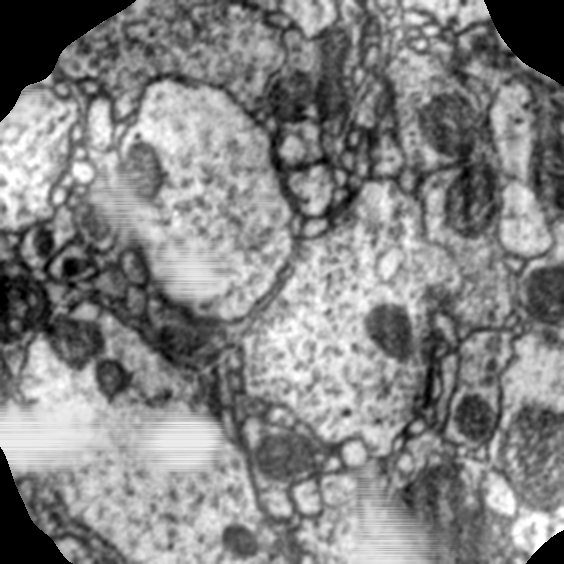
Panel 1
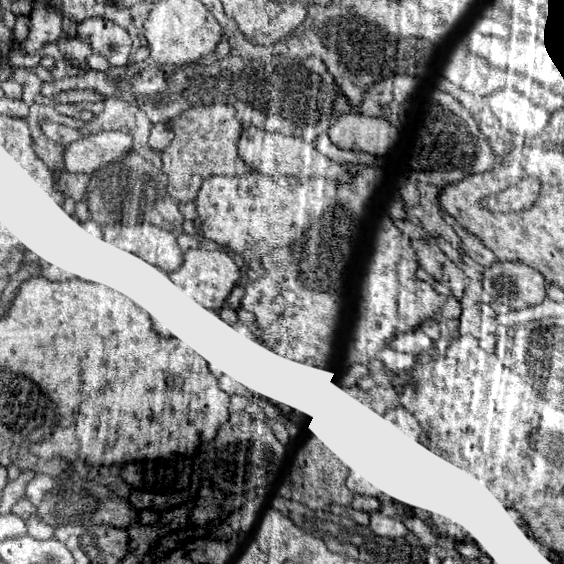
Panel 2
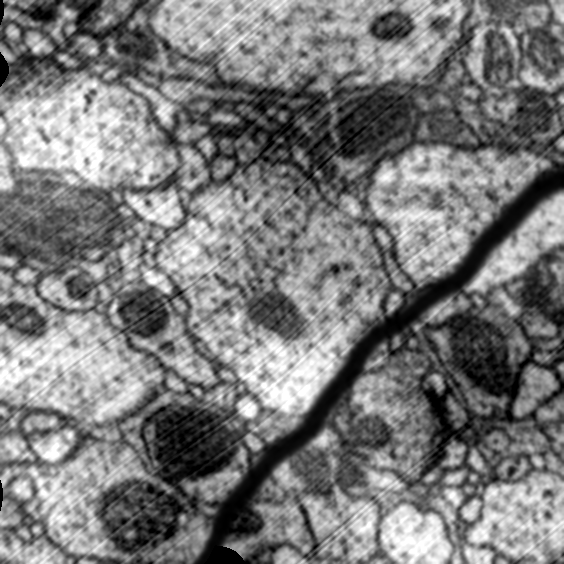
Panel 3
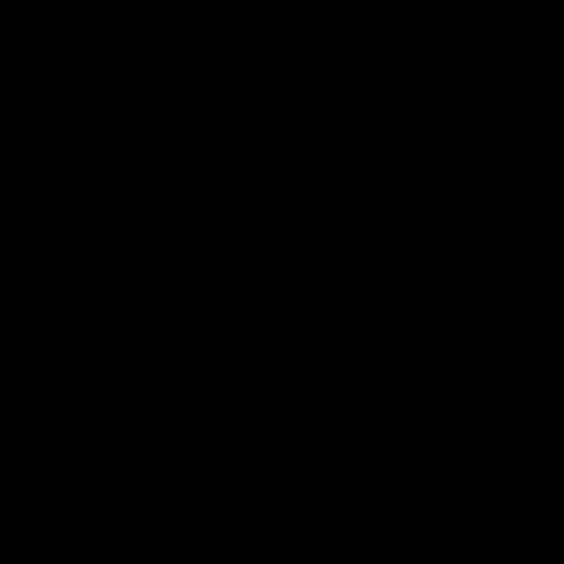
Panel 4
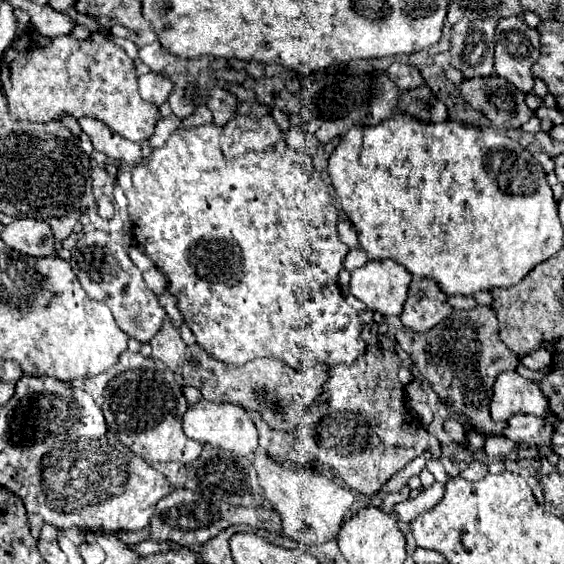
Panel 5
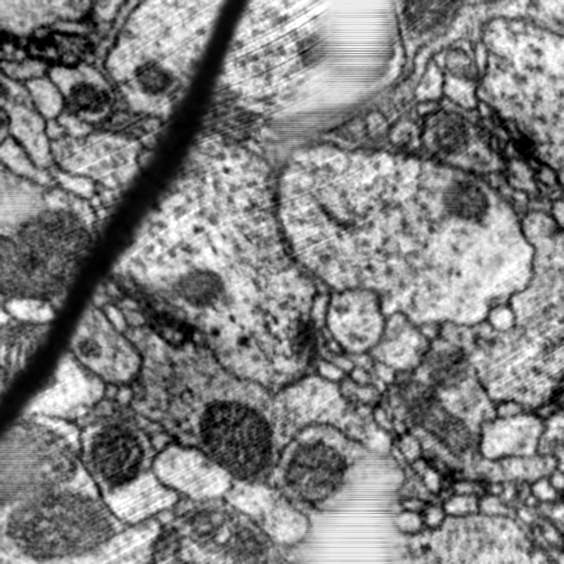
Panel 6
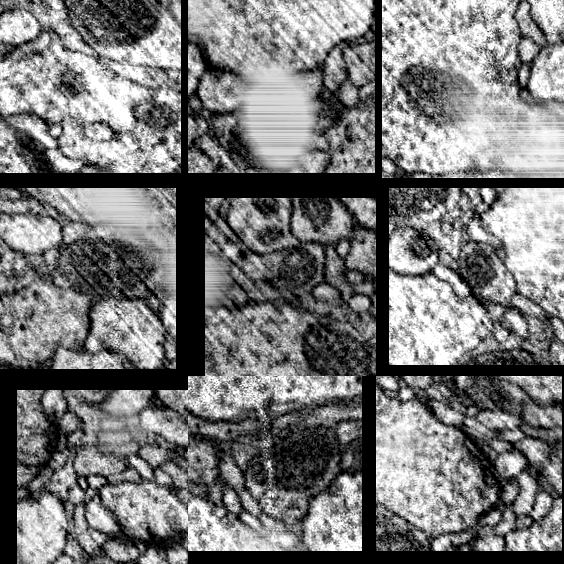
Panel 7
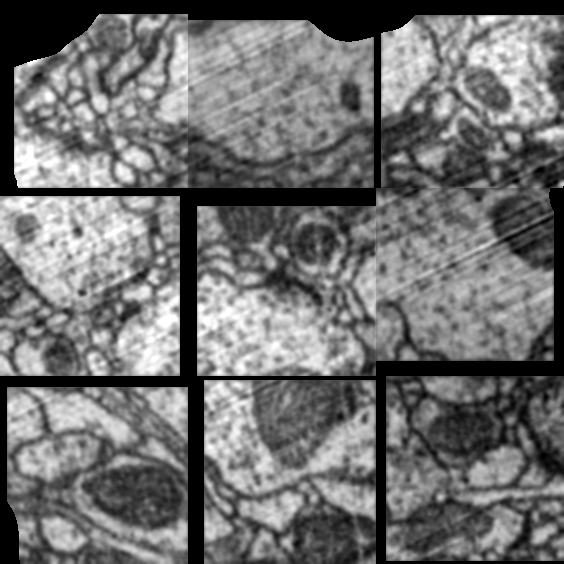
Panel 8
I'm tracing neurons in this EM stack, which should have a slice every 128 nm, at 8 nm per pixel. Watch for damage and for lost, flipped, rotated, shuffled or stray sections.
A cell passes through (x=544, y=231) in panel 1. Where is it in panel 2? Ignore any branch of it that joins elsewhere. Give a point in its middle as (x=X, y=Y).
(x=355, y=131)

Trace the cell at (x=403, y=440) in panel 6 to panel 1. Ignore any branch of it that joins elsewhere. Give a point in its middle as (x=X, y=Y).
(x=371, y=57)

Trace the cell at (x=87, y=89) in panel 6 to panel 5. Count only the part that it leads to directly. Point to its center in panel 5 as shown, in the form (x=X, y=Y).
(x=116, y=3)

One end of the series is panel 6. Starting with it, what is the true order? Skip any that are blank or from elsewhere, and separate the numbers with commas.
6, 1, 5, 3, 7, 2, 8

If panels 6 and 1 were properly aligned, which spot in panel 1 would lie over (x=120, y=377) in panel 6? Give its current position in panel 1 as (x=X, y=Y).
(x=495, y=325)

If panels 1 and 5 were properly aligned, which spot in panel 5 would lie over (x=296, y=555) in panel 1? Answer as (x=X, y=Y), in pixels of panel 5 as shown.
(x=108, y=43)

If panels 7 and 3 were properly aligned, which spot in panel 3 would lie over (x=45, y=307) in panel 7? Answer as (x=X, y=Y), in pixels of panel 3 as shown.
(x=264, y=509)

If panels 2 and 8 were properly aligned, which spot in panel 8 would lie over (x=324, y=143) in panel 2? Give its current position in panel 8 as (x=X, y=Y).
(x=307, y=505)

